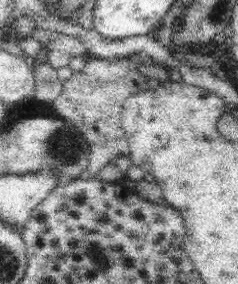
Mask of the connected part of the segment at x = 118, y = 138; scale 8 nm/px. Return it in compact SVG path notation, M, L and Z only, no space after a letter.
M90 57L81 72L72 72L71 78L63 82L60 96L49 105L72 126L75 126L88 141L90 149L87 172L97 178L102 168L120 154L128 155L128 141L122 132L120 110L124 100L136 92L146 89L146 75L136 69L128 58L100 59Z

